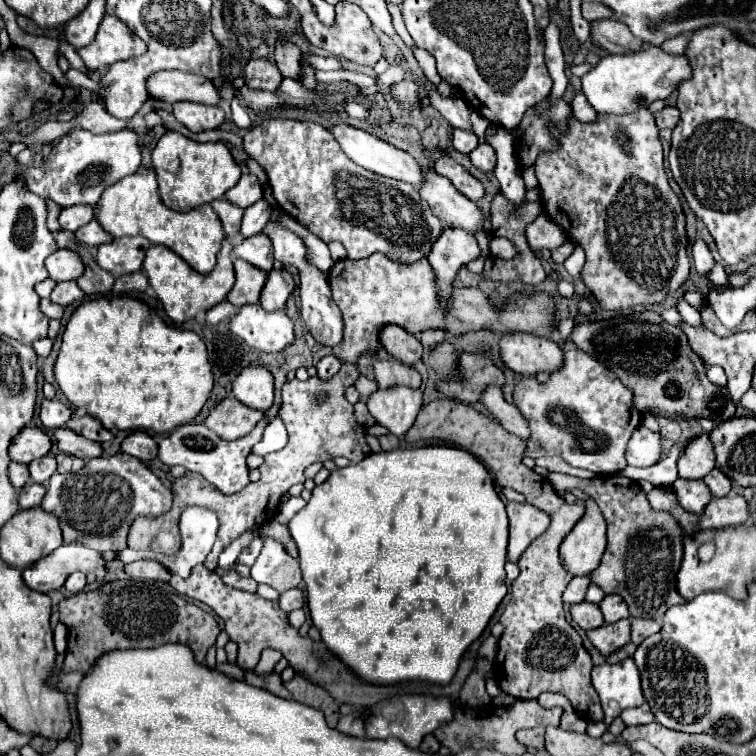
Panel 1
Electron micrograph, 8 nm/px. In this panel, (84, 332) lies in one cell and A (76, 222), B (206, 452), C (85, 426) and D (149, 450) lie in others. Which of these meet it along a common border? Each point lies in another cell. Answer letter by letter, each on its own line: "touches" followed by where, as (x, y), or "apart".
A: apart
B: touches (183, 423)
C: touches (96, 419)
D: touches (139, 429)

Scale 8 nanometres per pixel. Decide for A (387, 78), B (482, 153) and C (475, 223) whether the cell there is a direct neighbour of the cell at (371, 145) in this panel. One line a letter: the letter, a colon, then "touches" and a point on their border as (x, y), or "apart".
A: apart
B: apart
C: touches (424, 176)

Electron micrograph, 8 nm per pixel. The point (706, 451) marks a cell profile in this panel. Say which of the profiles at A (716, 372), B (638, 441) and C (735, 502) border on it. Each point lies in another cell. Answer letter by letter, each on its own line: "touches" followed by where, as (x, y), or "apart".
A: apart
B: apart
C: apart

